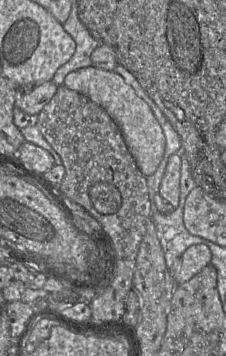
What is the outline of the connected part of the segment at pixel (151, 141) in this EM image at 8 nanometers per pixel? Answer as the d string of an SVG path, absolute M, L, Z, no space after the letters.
M91 65L69 72L63 85L85 95L108 113L119 127L130 154L145 177L156 171L165 151L164 133L149 105L118 73Z

